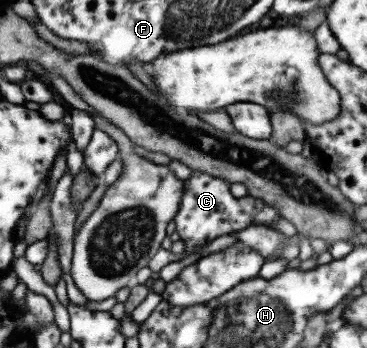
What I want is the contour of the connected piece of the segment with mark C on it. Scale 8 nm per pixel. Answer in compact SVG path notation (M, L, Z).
M192 170L191 175L183 181L183 193L175 217L172 219L175 229L183 241L184 251L196 245L209 242L220 235L241 231L249 225L264 225L277 217L278 211L261 199L249 194L245 197L231 195L230 184L216 176Z

